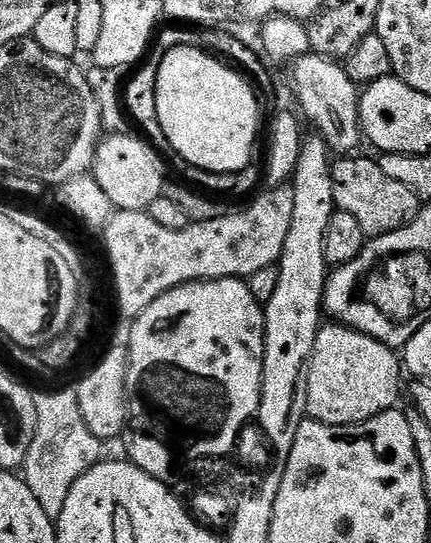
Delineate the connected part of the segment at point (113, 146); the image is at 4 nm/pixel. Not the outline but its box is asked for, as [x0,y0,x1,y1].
[91,135,166,212]

